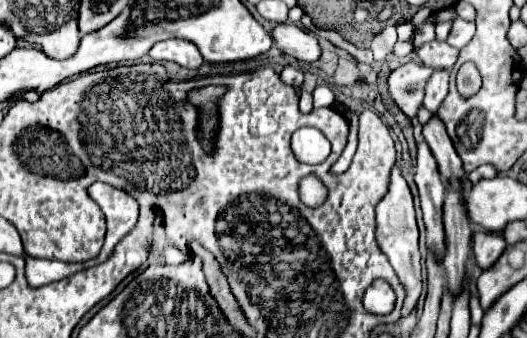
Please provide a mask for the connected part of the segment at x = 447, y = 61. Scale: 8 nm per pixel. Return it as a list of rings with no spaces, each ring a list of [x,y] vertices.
[[[429,41],[425,45],[421,45],[419,49],[415,49],[415,53],[419,55],[419,59],[427,65],[427,67],[433,67],[433,69],[447,69],[455,65],[457,61],[457,49],[453,49],[451,45],[447,45],[445,41]]]

